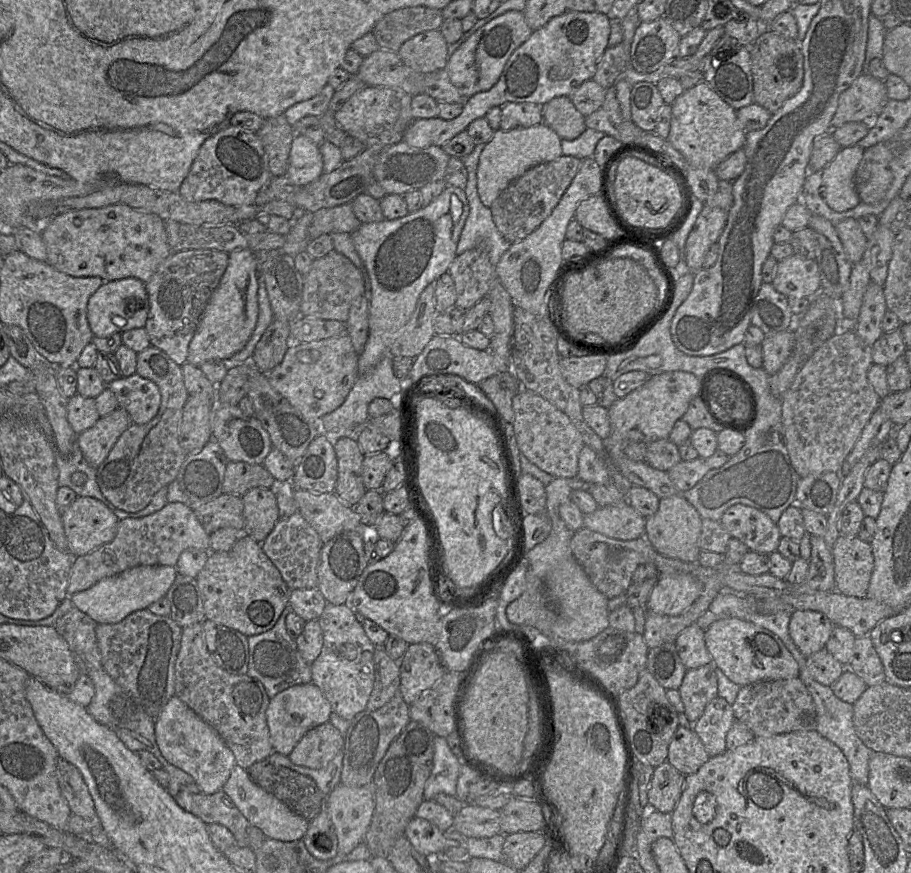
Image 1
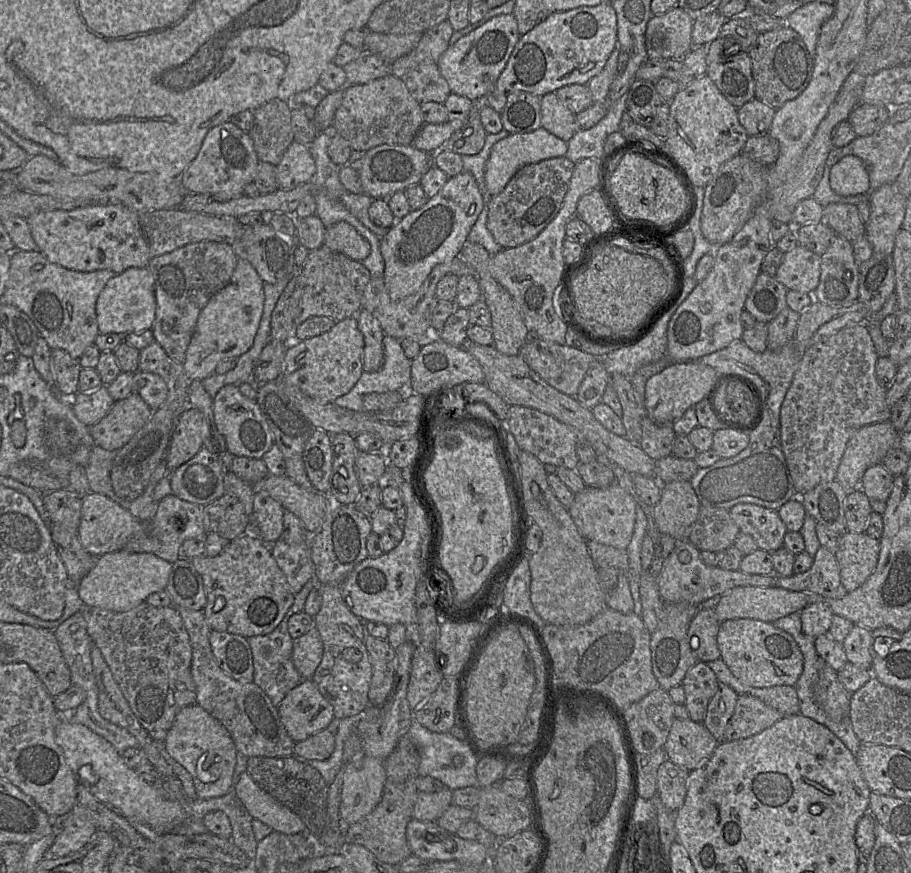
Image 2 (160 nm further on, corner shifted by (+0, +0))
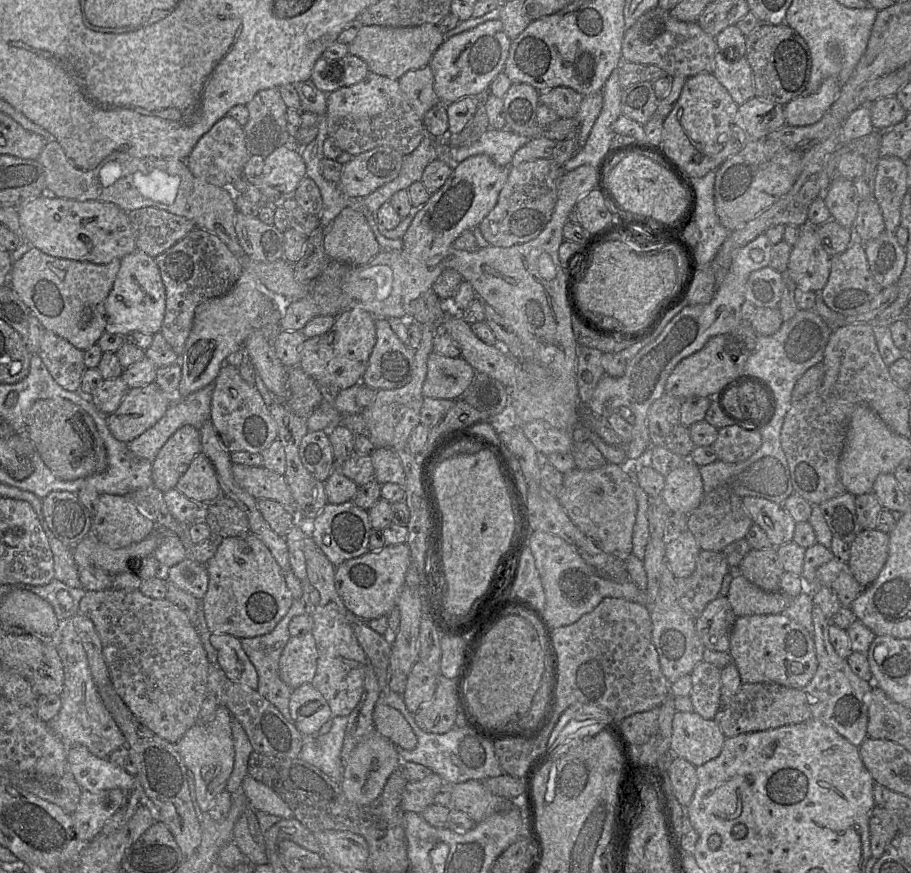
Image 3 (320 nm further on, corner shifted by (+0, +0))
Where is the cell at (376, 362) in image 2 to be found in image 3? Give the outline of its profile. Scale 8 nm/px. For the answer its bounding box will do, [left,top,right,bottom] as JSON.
[360,317,414,390]

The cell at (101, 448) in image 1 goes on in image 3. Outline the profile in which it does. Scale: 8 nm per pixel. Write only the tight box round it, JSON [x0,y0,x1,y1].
[107,383,173,443]

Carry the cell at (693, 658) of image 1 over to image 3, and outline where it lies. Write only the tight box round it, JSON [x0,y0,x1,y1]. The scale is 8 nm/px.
[695,596,736,652]

